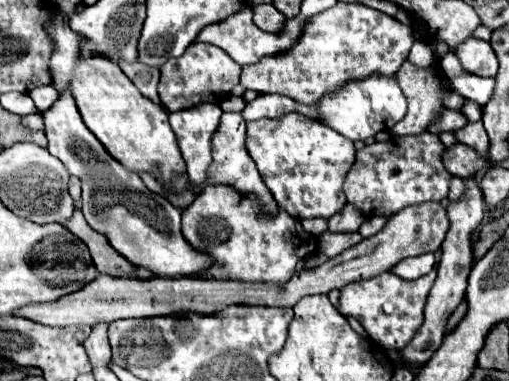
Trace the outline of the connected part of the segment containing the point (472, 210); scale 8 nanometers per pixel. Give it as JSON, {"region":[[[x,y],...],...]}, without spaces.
{"region":[[[475,177],[473,179],[467,179],[465,181],[465,195],[461,201],[457,203],[449,203],[447,207],[447,217],[451,221],[451,227],[449,227],[449,233],[441,245],[443,249],[443,255],[441,255],[441,261],[437,265],[437,279],[427,295],[427,303],[425,303],[425,321],[423,325],[419,327],[419,331],[415,333],[415,337],[401,349],[401,357],[405,357],[405,361],[409,361],[409,365],[425,365],[431,355],[439,349],[441,341],[443,341],[443,333],[445,333],[445,325],[447,325],[447,319],[449,315],[455,311],[455,307],[463,301],[465,297],[465,287],[467,287],[467,275],[471,271],[471,233],[475,227],[481,225],[481,219],[483,219],[483,197],[481,197],[481,191],[475,183]]]}

